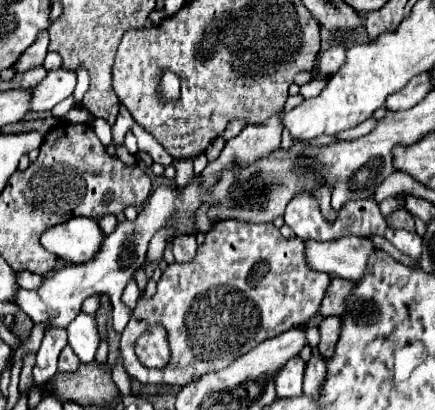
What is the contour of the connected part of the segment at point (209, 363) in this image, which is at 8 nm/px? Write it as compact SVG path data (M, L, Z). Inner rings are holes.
M224 220L216 224L212 232L208 232L206 242L198 248L190 264L168 266L158 280L156 294L148 300L138 300L138 306L120 340L124 368L134 380L142 384L190 384L208 372L226 368L238 356L256 348L262 340L274 338L292 326L308 322L320 310L320 300L324 298L330 280L332 278L326 272L308 268L308 260L304 260L304 242L300 238L286 240L274 224ZM150 326L162 326L168 336L170 360L162 368L148 368L136 356L136 342Z

